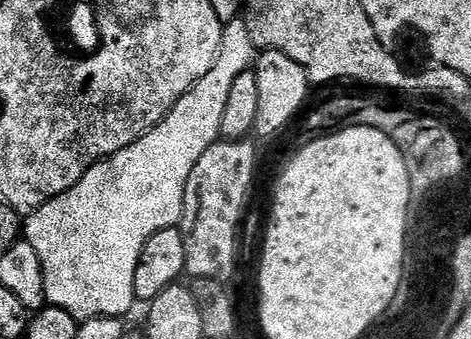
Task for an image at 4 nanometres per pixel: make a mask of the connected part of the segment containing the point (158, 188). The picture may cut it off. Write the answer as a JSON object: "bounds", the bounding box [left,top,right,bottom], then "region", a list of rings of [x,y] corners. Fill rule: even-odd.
{"bounds":[22,18,258,322],"region":[[[237,18],[225,24],[224,41],[210,74],[206,74],[206,78],[202,78],[190,91],[182,94],[182,98],[178,98],[174,110],[170,110],[170,114],[166,114],[166,118],[162,122],[158,122],[158,126],[154,126],[152,131],[147,132],[142,138],[138,138],[138,142],[118,150],[113,156],[98,161],[70,191],[58,194],[52,200],[47,200],[42,207],[37,208],[23,221],[22,236],[23,239],[27,240],[28,244],[34,246],[34,250],[38,250],[38,256],[42,262],[42,270],[46,278],[46,298],[51,307],[64,308],[77,322],[93,320],[99,316],[127,317],[126,314],[131,310],[132,304],[137,303],[134,294],[134,270],[138,270],[138,258],[142,258],[142,246],[146,246],[146,242],[150,238],[154,238],[154,234],[158,234],[158,230],[166,230],[179,225],[184,213],[184,195],[186,194],[186,182],[190,178],[190,170],[194,170],[198,158],[202,158],[202,154],[206,154],[206,150],[210,150],[210,146],[221,139],[222,114],[226,114],[226,102],[230,98],[230,90],[234,87],[234,81],[238,79],[238,74],[249,71],[253,67],[257,55],[258,49],[254,46],[254,42],[250,38],[248,25],[244,23],[243,19]]]}

